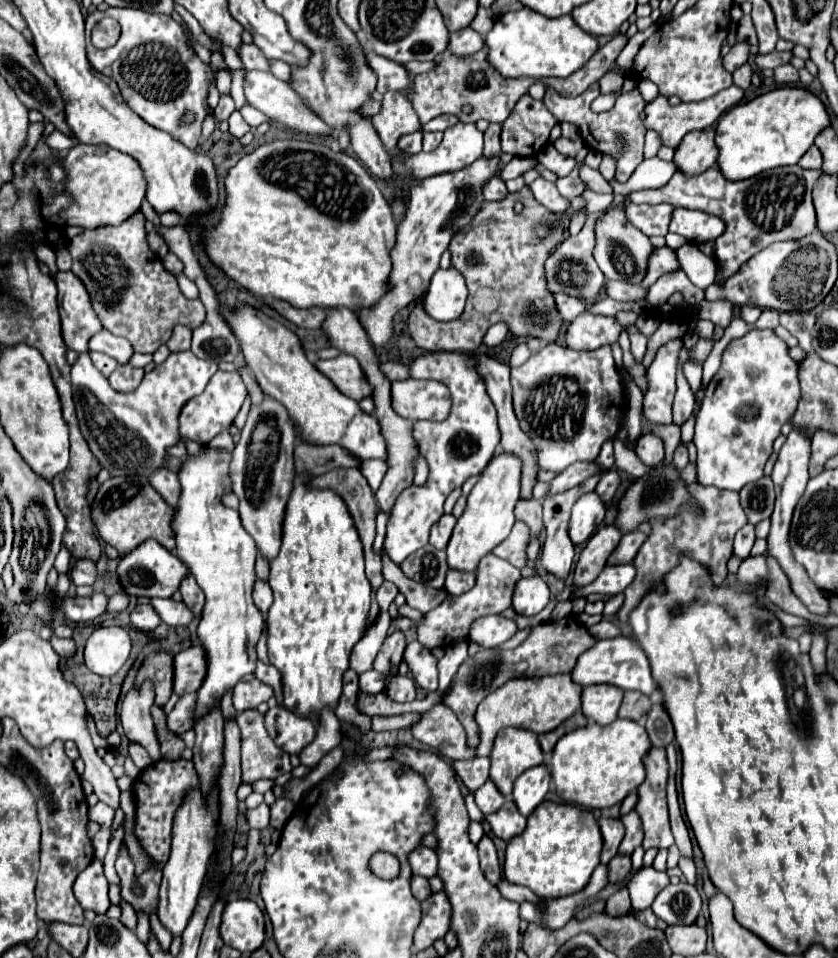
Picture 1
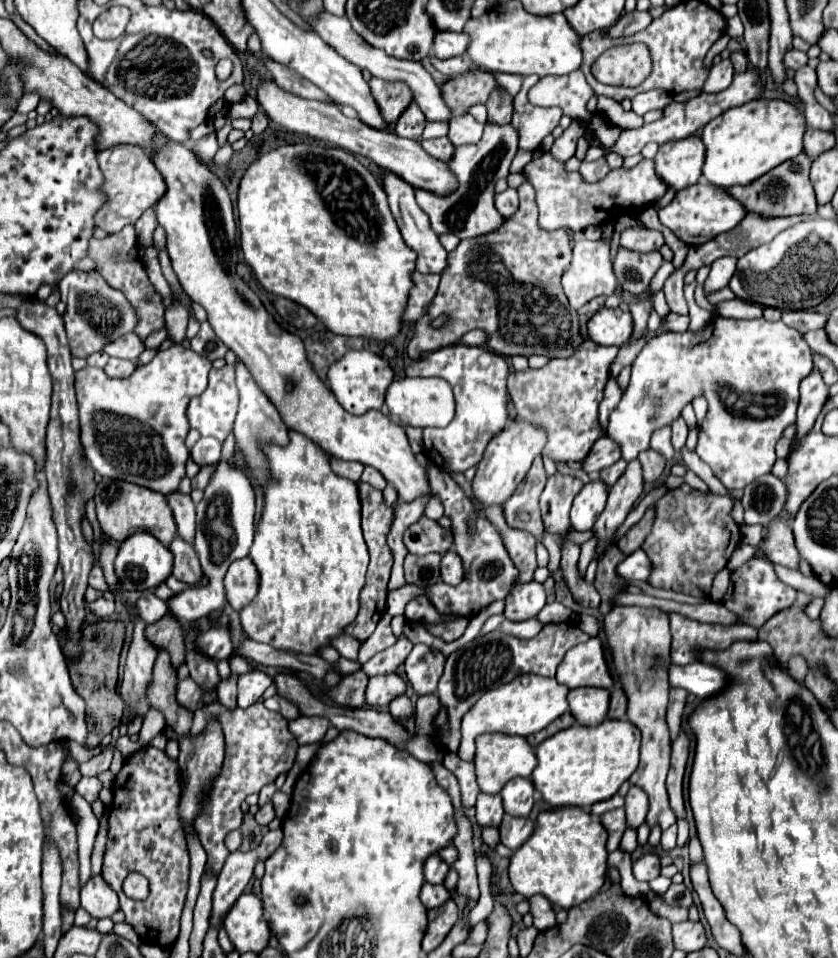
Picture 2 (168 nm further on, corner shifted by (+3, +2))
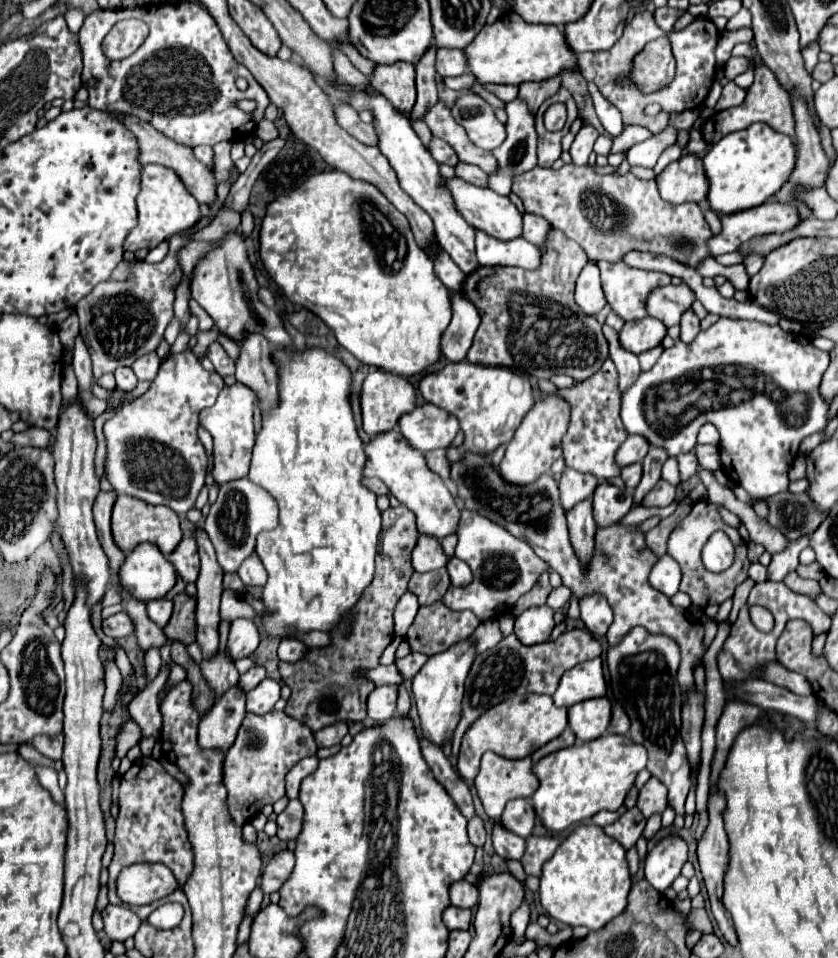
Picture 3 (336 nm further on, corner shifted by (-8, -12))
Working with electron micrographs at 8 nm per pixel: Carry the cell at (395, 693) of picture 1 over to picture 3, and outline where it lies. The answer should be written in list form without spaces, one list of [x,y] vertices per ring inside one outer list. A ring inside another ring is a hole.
[[[376,686],[368,694],[368,718],[374,722],[386,722],[396,712],[398,686]]]

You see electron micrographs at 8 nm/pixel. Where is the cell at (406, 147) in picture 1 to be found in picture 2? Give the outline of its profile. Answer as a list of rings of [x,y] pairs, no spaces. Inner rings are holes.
[[[411,104],[403,116],[399,118],[399,122],[395,124],[395,134],[401,136],[401,138],[411,138],[411,140],[421,140],[421,132],[423,132],[423,126],[425,126],[427,118],[423,116],[423,112]]]

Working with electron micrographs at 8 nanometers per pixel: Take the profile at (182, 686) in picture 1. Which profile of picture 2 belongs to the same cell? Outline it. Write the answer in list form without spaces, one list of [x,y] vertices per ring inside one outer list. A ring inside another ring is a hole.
[[[211,628],[209,632],[199,634],[195,640],[195,648],[201,654],[207,654],[207,658],[211,658],[213,662],[229,658],[229,654],[233,652],[229,630],[227,628]]]

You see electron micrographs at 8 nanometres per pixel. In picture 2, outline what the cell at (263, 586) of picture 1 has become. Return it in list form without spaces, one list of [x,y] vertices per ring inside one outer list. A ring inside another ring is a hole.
[[[251,558],[235,560],[225,576],[225,590],[227,590],[227,602],[233,610],[241,612],[243,606],[247,606],[255,594],[257,594],[257,568],[251,562]]]

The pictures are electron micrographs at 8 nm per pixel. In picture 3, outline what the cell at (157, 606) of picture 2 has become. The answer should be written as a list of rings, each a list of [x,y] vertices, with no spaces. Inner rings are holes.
[[[158,598],[154,602],[146,604],[146,612],[150,616],[150,620],[154,620],[158,626],[164,628],[164,624],[170,620],[172,616],[172,600],[168,598]]]

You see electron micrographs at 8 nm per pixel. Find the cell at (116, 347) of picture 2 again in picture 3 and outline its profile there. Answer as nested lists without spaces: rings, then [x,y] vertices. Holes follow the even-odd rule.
[[[150,352],[146,356],[140,356],[132,364],[132,370],[138,376],[138,380],[148,380],[148,382],[152,382],[156,378],[158,368],[160,368],[160,358],[156,356],[156,352]]]

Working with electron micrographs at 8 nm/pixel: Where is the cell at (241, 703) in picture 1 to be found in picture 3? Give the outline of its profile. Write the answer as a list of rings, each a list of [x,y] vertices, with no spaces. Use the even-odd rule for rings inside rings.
[[[266,678],[248,694],[246,708],[248,712],[254,712],[254,714],[266,714],[274,708],[278,700],[280,700],[280,682]]]

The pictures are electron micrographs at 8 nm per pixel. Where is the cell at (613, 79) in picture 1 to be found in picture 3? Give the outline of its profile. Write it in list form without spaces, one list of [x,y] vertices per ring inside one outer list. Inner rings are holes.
[[[678,143],[668,147],[664,151],[664,153],[661,154],[660,158],[658,159],[658,162],[654,166],[654,171],[656,172],[656,175],[661,173],[667,165],[678,160],[681,155],[682,148]]]

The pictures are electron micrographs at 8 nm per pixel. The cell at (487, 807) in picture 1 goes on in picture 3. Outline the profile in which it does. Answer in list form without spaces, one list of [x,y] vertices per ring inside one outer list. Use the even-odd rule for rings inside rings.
[[[502,824],[494,826],[492,844],[494,844],[496,854],[504,860],[520,860],[524,856],[524,850],[526,850],[526,840],[510,834]]]

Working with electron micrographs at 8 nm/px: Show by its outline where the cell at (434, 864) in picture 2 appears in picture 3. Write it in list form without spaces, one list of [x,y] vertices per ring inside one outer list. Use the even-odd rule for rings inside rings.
[[[466,880],[454,882],[452,888],[450,888],[452,906],[458,906],[458,908],[474,908],[478,904],[478,898],[480,898],[478,888],[474,884],[466,882]]]

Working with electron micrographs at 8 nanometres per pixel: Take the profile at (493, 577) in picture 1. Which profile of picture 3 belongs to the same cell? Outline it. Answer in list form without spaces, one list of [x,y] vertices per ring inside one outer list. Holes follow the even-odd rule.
[[[462,508],[462,518],[456,534],[456,556],[486,558],[466,558],[466,564],[472,568],[472,582],[466,588],[450,586],[442,600],[452,610],[472,610],[478,616],[478,620],[498,618],[500,614],[508,612],[516,604],[516,600],[536,584],[538,576],[550,570],[550,566],[544,560],[540,560],[524,540],[512,536],[508,530],[466,508]]]

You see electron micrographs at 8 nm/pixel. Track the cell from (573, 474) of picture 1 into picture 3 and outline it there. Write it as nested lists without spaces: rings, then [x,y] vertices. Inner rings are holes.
[[[628,436],[626,442],[618,448],[616,460],[620,466],[642,462],[644,456],[648,454],[648,450],[650,450],[650,444],[646,444],[644,436]]]

